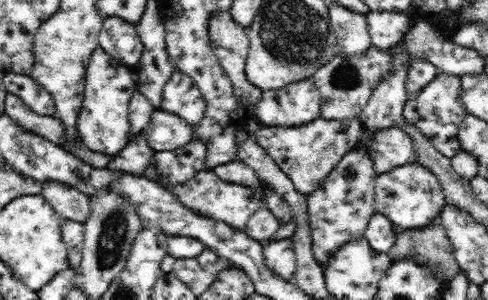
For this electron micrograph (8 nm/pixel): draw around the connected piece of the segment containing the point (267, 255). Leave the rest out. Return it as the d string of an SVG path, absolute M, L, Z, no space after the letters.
M292 238L264 242L263 257L266 266L282 280L293 280L297 262L294 247L292 247Z

